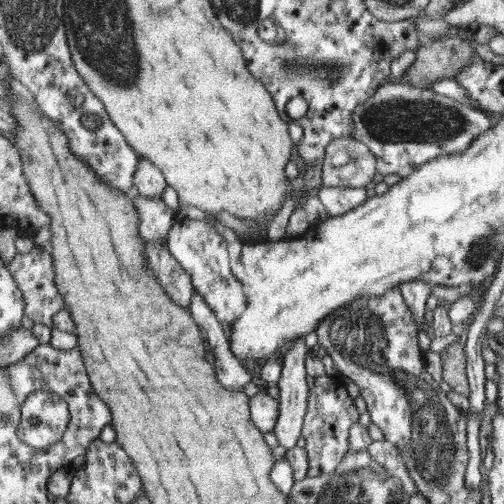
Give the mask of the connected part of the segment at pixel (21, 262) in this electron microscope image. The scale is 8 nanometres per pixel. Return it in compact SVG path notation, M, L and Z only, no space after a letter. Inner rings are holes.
M32 247L28 253L16 253L16 256L7 266L11 271L12 278L19 284L24 294L26 304L25 315L31 318L34 323L54 327L56 313L66 308L63 295L56 287L56 270L54 259L48 247Z

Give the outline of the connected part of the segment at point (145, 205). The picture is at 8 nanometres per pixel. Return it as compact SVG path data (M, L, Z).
M131 191L132 203L139 213L140 236L143 242L166 243L170 228L175 222L175 211L170 209L162 198L142 198L142 194Z

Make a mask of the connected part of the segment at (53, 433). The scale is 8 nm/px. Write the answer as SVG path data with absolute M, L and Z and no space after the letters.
M48 390L30 392L20 408L20 416L18 439L38 451L48 451L58 444L71 422L68 403Z

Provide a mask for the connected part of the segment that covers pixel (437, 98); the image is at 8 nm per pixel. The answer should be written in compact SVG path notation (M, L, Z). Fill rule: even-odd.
M389 79L366 102L354 109L352 136L365 144L377 159L379 178L390 173L403 179L425 162L440 156L462 154L474 138L488 132L493 119L482 111L431 90L419 90L398 79Z

